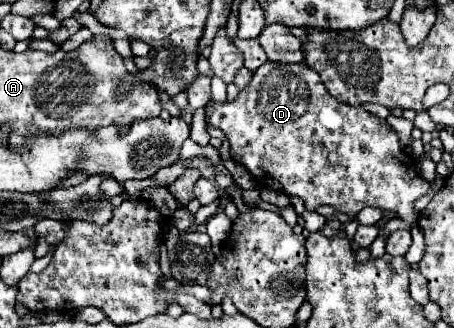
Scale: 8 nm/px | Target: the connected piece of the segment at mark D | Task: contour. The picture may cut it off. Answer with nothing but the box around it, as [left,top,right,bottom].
[208,61,430,225]

